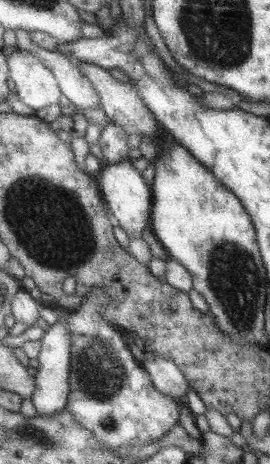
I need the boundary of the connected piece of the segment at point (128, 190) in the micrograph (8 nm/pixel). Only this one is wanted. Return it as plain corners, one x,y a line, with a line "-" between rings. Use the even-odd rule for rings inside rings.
128,157
118,163
103,164
101,171
94,177
99,184
101,197
106,201
109,211
117,219
118,225
127,236
132,234
132,236
141,237
142,230
149,227
152,203
151,185
144,182

